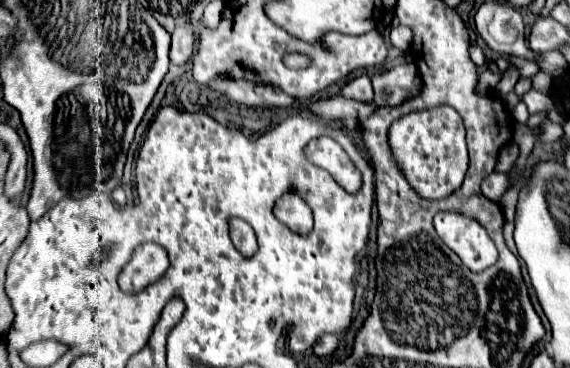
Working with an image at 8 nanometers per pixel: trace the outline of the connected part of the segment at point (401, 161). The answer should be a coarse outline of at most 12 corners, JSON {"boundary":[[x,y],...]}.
{"boundary":[[411,112],[389,128],[391,153],[429,200],[467,172],[461,116]]}

